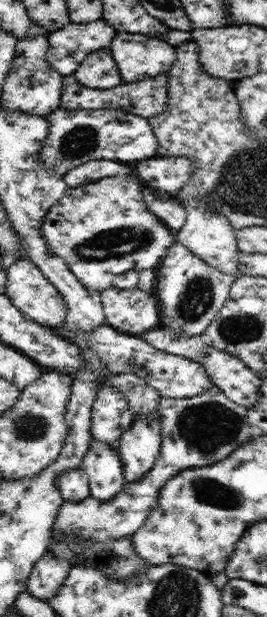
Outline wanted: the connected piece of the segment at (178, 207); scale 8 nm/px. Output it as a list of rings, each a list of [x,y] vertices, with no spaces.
[[[142,186],[142,192],[149,211],[163,219],[172,232],[176,234],[184,227],[186,210],[174,194],[162,195],[162,192],[154,191],[148,186]]]

